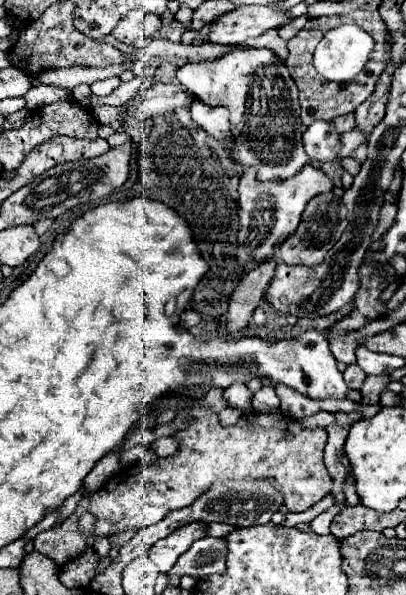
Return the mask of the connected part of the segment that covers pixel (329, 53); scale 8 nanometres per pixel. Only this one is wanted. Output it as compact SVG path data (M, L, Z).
M338 25L318 43L314 67L326 79L354 79L364 69L372 47L372 37L358 25Z

